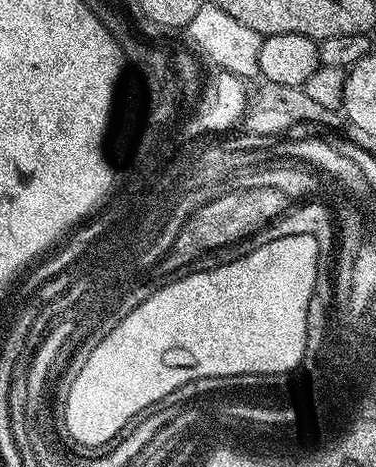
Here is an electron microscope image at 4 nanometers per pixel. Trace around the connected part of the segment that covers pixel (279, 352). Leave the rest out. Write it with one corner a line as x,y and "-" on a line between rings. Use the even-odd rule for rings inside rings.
284,239
282,241
269,241
253,249
253,253
233,261
229,265
221,265
217,269
208,271
194,271
187,273
183,280
173,281
172,284
162,284
152,290
147,300
142,301
135,309
124,317
119,324
104,339
92,346
92,353
85,359
81,373
71,383
67,404
63,407
63,416
67,431
71,435
72,443
83,449
98,449
101,444
115,439
125,429
125,425
141,409
155,407
169,393
181,389
181,385
192,383
198,379
223,381
228,377
242,377
244,375
286,375
295,371
303,359
306,347
306,311
309,307
310,297
315,291
315,282
321,274
321,267
315,263
315,245
310,239

